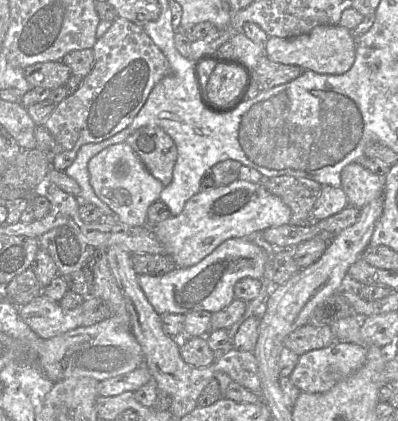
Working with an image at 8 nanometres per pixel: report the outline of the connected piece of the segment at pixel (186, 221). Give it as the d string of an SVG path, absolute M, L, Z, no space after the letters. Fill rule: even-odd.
M236 180L226 186L215 187L211 190L200 191L192 196L185 204L180 215L170 217L165 221L150 226L157 239L175 261L177 267L189 268L211 254L221 243L230 238L247 238L271 227L289 224L290 208L277 196L266 190L262 183Z

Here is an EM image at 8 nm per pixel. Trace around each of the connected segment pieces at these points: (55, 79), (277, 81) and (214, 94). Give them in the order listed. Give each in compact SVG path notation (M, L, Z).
M62 61L39 62L24 68L24 76L31 88L43 87L50 90L64 86L71 71Z
M263 55L252 69L252 78L262 92L296 79L303 71L300 66L273 62Z
M230 64L216 65L210 75L205 93L217 106L229 104L236 98L245 83L244 71Z

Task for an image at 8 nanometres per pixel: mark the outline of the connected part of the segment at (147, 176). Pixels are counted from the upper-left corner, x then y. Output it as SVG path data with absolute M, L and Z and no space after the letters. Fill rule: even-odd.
M125 142L111 145L93 156L88 163L90 185L97 197L119 217L119 223L144 226L150 205L160 200L164 185L146 169L139 156Z

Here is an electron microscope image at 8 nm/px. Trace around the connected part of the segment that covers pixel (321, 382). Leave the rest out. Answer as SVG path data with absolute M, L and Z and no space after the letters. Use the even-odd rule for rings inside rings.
M335 342L328 347L311 350L299 356L289 378L300 389L301 393L323 393L361 368L366 362L366 357L367 350L364 346L354 343Z

